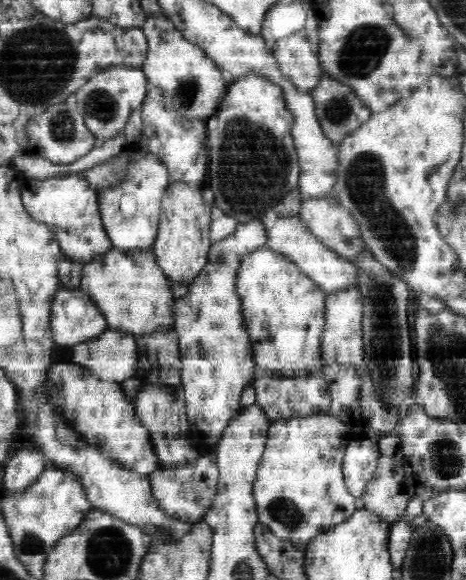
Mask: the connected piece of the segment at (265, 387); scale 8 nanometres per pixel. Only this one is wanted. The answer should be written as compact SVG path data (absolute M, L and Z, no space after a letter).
M258 372L251 381L251 385L255 405L270 421L287 419L293 416L306 416L310 413L329 412L328 383L320 376L312 376L312 378L280 378Z

